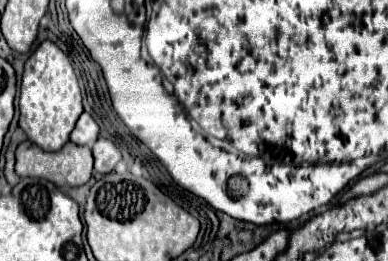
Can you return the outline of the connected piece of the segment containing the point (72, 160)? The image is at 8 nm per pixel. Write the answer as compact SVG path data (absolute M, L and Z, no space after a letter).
M24 141L16 149L16 173L20 177L40 177L40 179L56 183L58 187L62 185L80 187L88 183L92 177L92 151L90 147L80 147L70 141L60 151L48 153L48 151L42 151L38 145L34 145L32 141Z

